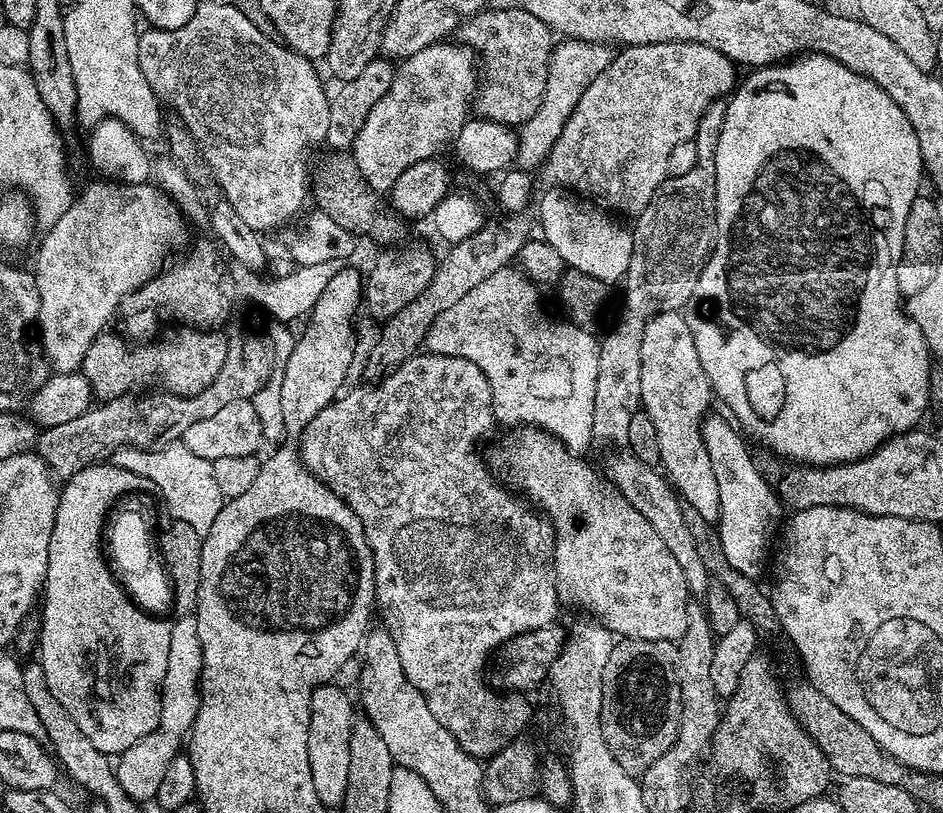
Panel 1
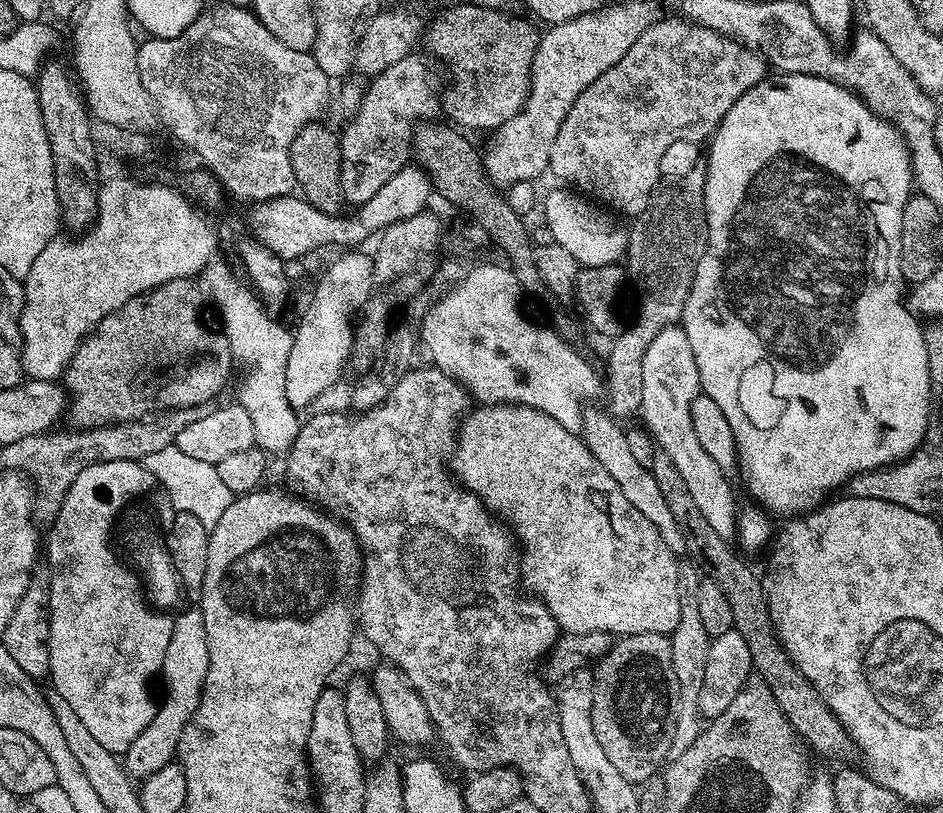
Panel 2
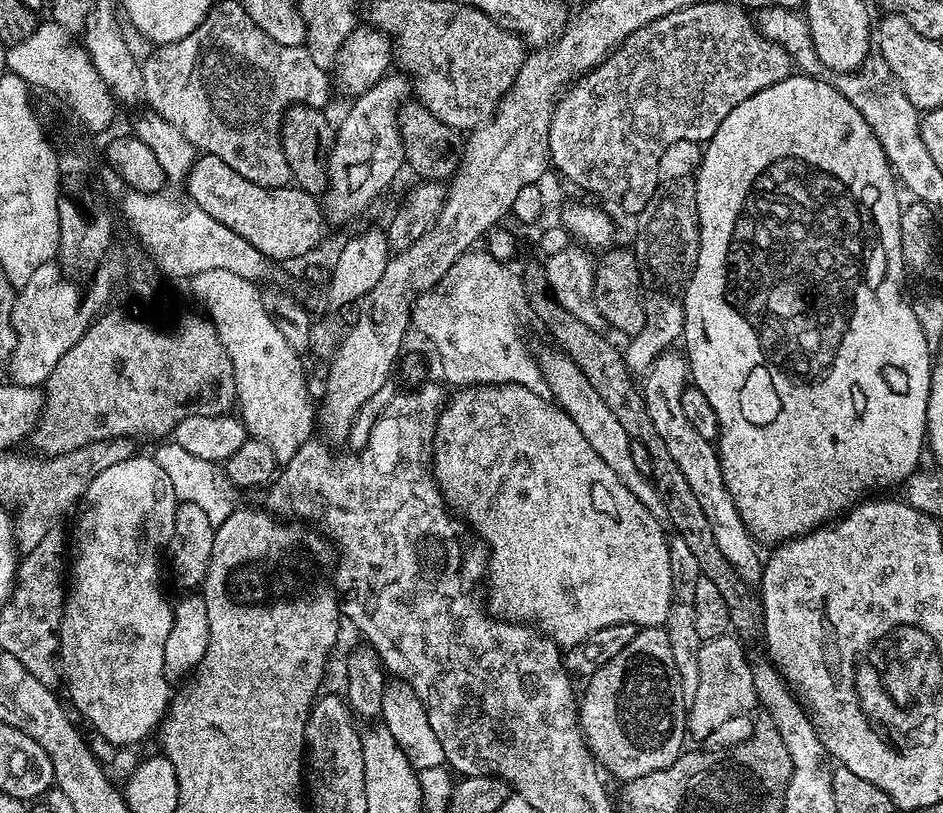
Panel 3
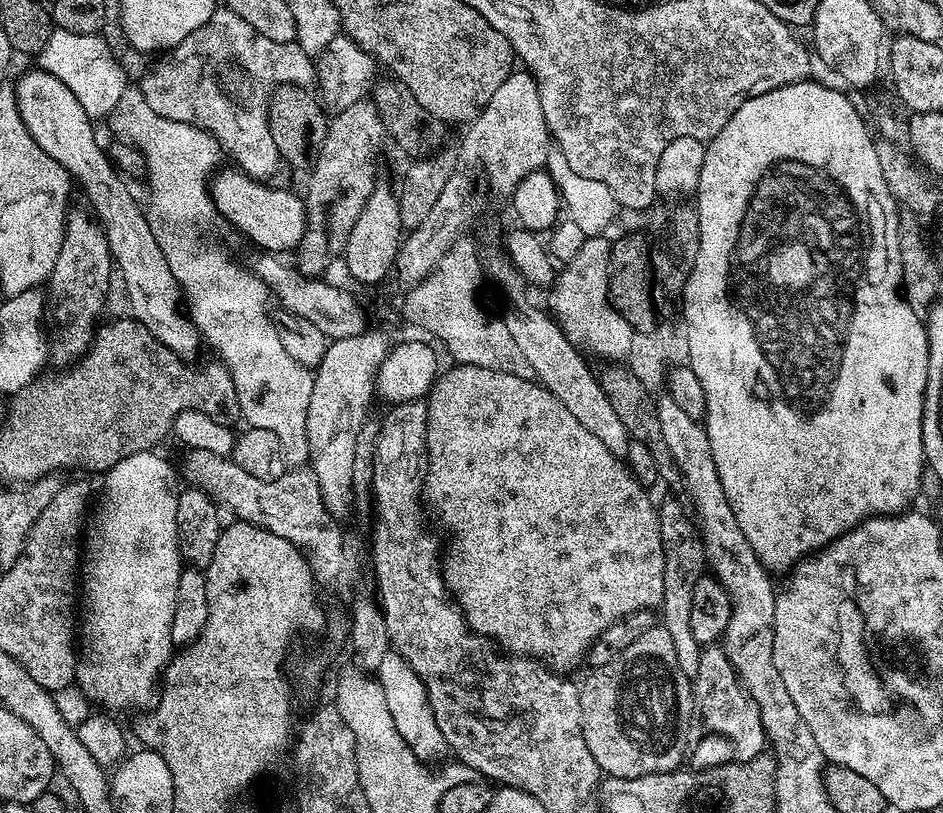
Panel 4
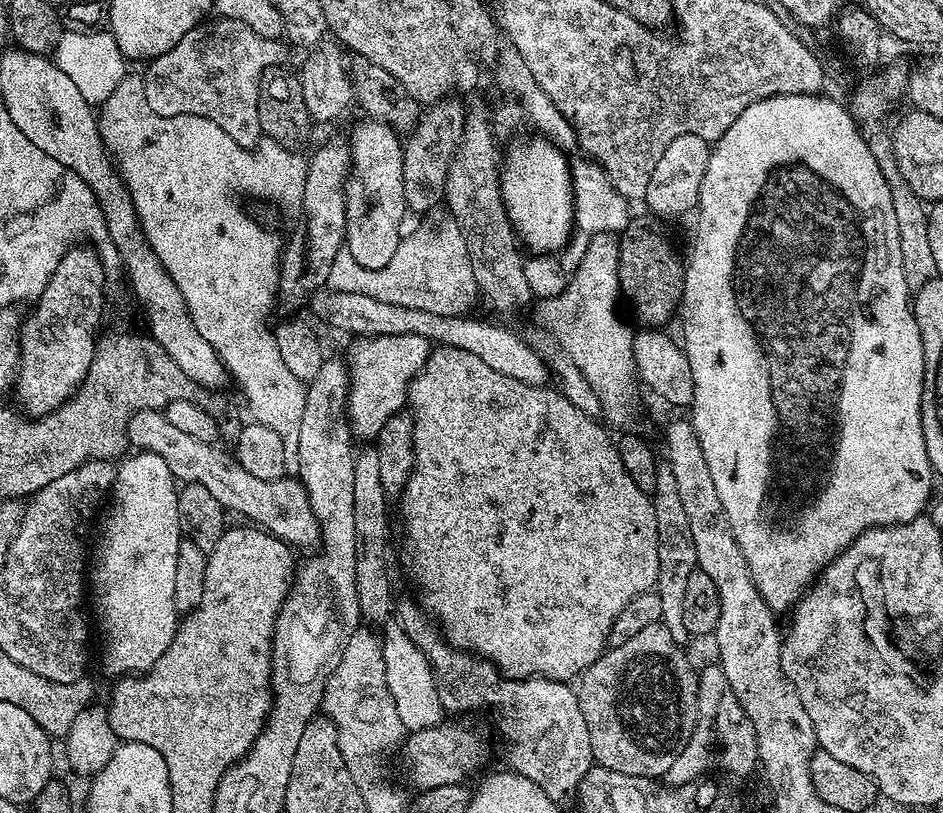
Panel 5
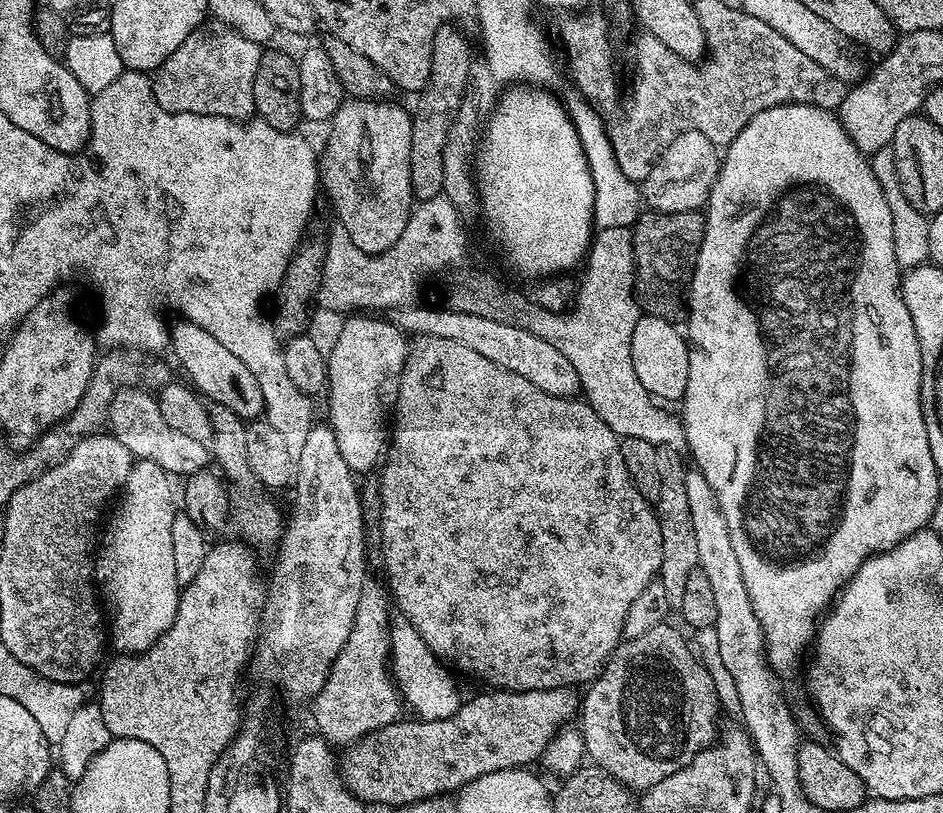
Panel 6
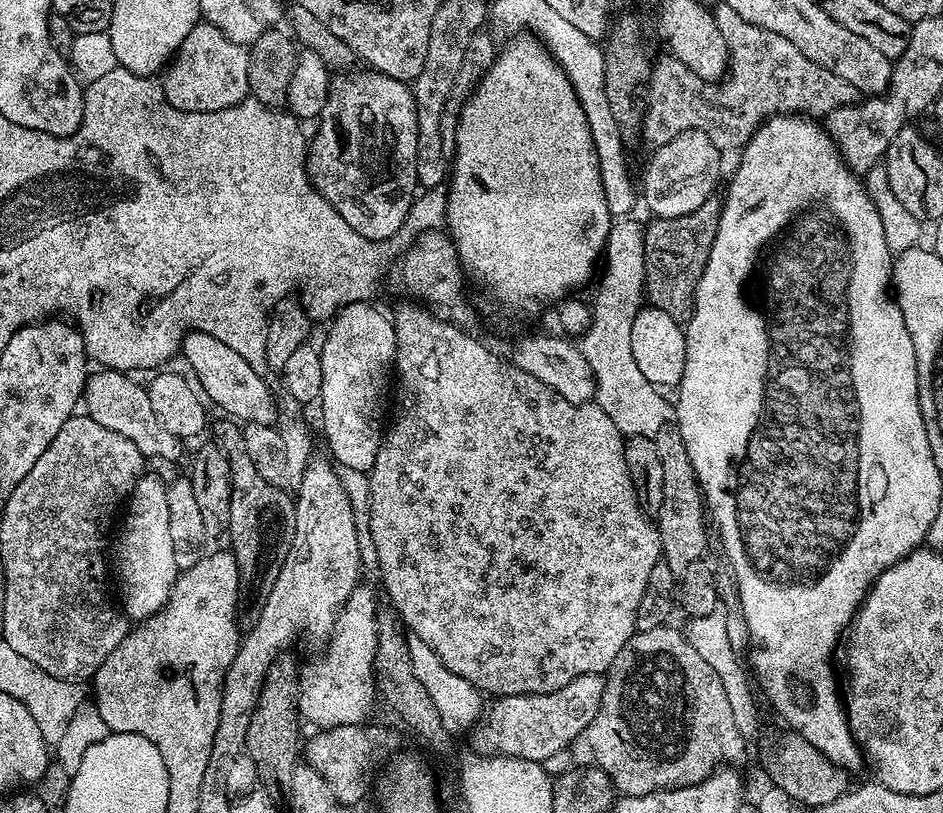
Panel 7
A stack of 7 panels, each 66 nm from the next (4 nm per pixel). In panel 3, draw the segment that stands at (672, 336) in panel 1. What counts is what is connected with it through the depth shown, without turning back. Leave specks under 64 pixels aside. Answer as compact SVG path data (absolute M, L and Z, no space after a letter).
M665 350L657 356L643 377L644 405L646 410L650 410L650 419L654 421L654 427L658 429L662 442L666 442L666 447L674 457L674 462L678 462L678 470L686 474L686 482L690 482L690 490L694 490L694 495L698 498L714 530L718 550L722 550L730 566L738 570L738 574L745 582L753 586L759 585L760 576L764 573L762 555L760 556L759 552L761 549L757 541L753 540L751 534L748 533L748 528L738 514L738 506L734 506L734 498L726 490L717 449L713 441L702 438L702 434L698 434L698 430L690 426L686 414L682 414L682 394L689 384L687 355L680 350Z

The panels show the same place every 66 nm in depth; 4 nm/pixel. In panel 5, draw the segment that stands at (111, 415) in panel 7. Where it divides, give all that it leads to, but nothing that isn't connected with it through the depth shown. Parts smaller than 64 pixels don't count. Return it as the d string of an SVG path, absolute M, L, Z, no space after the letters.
M147 408L132 415L128 423L128 443L141 452L158 454L158 458L164 459L166 466L170 466L174 478L181 485L206 486L206 490L210 490L212 497L218 498L220 505L229 513L237 512L238 515L245 516L248 519L245 521L272 533L293 549L299 550L307 544L320 544L320 527L300 479L254 478L254 474L246 474L246 470L242 470L231 451L223 452L216 444L198 442L198 438L177 430L166 419L163 411L155 408Z

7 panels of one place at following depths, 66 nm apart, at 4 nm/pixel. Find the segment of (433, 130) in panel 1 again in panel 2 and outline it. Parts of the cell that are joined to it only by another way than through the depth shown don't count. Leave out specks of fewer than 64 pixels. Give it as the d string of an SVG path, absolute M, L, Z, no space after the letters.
M419 54L402 58L402 62L394 62L394 66L386 66L386 70L371 77L369 84L372 85L367 85L359 108L351 113L349 120L352 121L345 126L344 132L339 133L340 153L342 154L340 181L344 199L349 205L353 204L352 206L365 204L367 200L374 198L375 192L380 187L386 186L386 182L390 182L390 178L394 178L398 170L406 167L412 156L412 137L418 125L439 117L442 112L441 85L436 85L436 76L432 73L431 66Z

